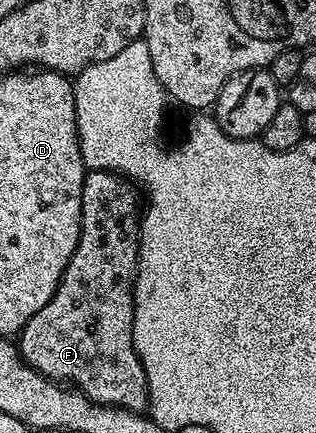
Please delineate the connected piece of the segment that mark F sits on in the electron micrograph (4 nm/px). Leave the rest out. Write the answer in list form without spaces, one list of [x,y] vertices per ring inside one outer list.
[[[87,171],[76,250],[56,294],[22,327],[16,347],[23,360],[49,380],[77,388],[96,404],[145,413],[150,391],[132,342],[139,231],[139,189],[116,172]]]

